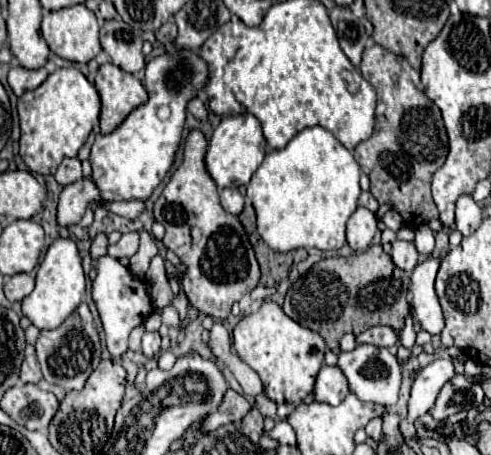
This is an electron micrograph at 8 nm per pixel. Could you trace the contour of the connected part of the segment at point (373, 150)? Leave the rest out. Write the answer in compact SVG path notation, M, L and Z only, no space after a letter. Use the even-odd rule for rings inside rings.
M371 45L363 51L359 69L377 91L377 123L375 133L355 147L355 159L371 179L373 197L379 203L391 203L393 209L401 213L405 227L417 229L439 217L431 197L431 177L445 163L449 151L441 111L413 85L405 57L381 45Z

